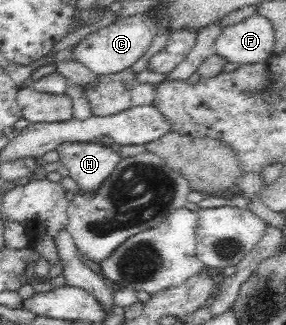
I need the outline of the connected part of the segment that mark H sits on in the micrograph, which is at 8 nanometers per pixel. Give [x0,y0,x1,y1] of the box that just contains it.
[57,141,121,192]

